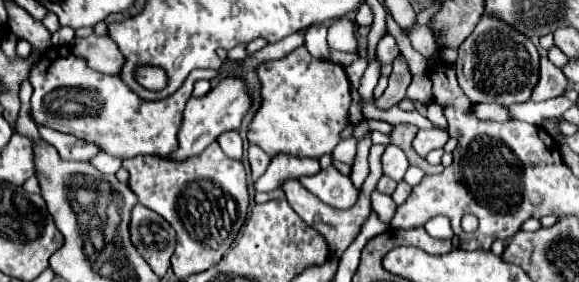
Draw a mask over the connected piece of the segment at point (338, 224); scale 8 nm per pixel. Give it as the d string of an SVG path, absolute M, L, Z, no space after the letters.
M372 145L370 149L370 175L366 177L362 189L360 189L360 197L356 201L354 207L350 209L334 209L330 205L326 205L324 201L320 201L318 197L314 197L306 187L302 187L296 179L286 179L280 189L286 193L286 199L290 201L290 205L300 213L300 217L314 229L318 229L318 233L322 233L322 237L326 239L328 247L330 247L330 255L340 259L340 255L350 247L350 243L356 239L356 235L360 233L360 227L364 225L364 221L370 217L370 193L376 189L378 179L382 177L382 165L380 165L380 157L384 153L384 145Z

